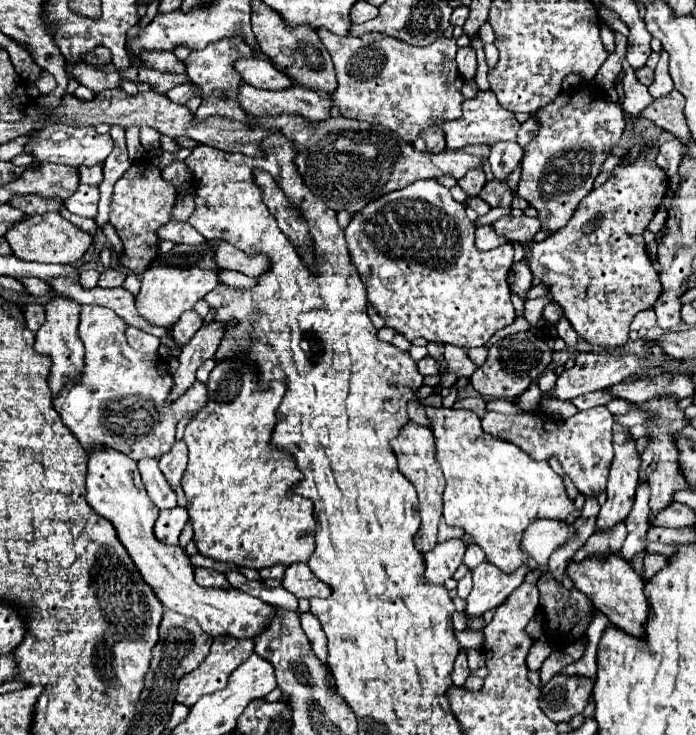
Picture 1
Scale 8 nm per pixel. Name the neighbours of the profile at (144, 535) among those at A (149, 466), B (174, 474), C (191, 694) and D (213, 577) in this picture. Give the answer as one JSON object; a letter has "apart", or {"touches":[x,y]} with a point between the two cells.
{"A":{"touches":[145,487]},"B":"apart","C":{"touches":[233,637]},"D":{"touches":[207,586]}}

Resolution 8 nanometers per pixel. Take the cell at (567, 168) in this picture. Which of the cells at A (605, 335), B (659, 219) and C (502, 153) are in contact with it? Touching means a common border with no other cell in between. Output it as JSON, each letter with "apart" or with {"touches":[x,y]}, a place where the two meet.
{"A":{"touches":[573,212]},"B":"apart","C":{"touches":[523,156]}}

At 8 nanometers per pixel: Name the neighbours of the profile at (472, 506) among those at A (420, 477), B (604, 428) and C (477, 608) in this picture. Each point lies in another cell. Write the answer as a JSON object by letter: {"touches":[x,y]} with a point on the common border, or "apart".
{"A":{"touches":[441,470]},"B":{"touches":[509,442]},"C":{"touches":[505,571]}}

